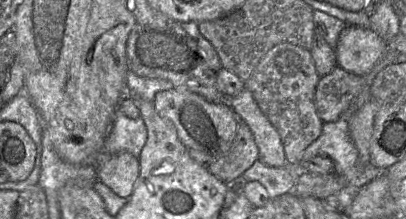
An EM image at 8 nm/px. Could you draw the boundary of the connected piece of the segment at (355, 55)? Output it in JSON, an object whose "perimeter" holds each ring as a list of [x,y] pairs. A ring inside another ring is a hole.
{"perimeter":[[[347,25],[340,33],[335,48],[337,65],[366,76],[388,50],[388,42],[371,28]]]}

